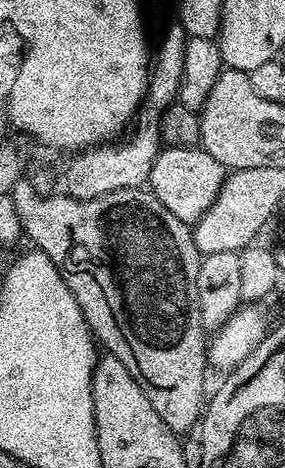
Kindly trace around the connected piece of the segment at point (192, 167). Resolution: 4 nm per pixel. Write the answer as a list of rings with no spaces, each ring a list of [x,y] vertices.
[[[168,146],[160,149],[155,157],[155,163],[151,169],[149,189],[177,220],[188,224],[198,222],[199,217],[217,200],[217,196],[223,190],[225,168],[209,152],[201,148],[190,146],[189,148],[173,148]]]

